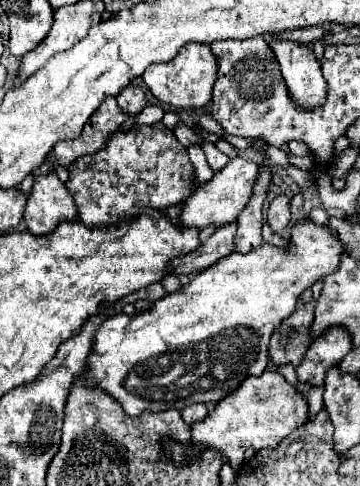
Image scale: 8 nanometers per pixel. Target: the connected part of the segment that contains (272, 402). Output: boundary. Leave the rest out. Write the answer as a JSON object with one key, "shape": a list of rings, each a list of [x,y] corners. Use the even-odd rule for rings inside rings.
{"shape":[[[264,370],[260,376],[246,378],[246,382],[242,382],[242,386],[234,390],[234,394],[222,398],[204,420],[192,422],[192,442],[180,444],[166,438],[166,442],[162,442],[162,448],[170,456],[170,460],[178,464],[192,462],[192,458],[202,454],[206,448],[218,450],[228,458],[230,466],[238,470],[242,466],[242,456],[248,448],[254,448],[258,452],[262,448],[278,446],[282,438],[286,438],[308,420],[306,414],[306,398],[294,386],[290,386],[276,370]]]}

